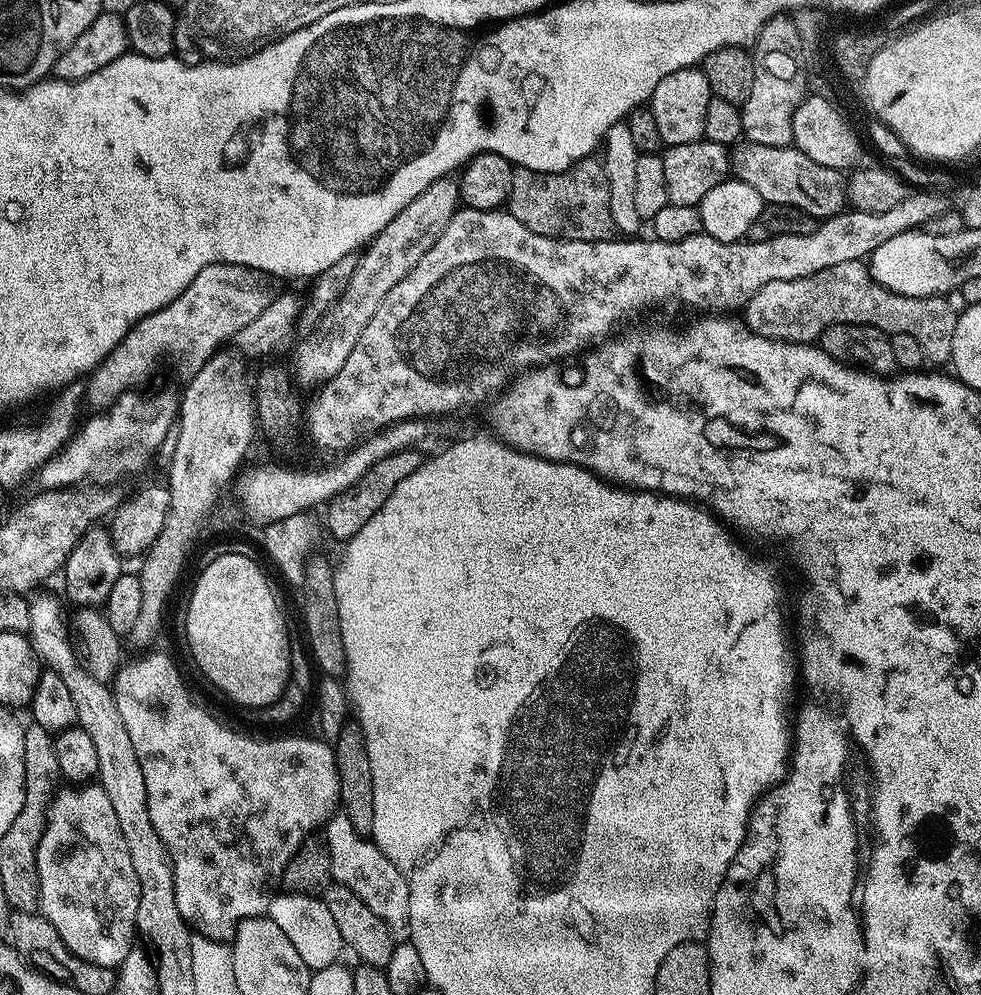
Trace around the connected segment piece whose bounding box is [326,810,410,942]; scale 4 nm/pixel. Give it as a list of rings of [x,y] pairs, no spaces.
[[[343,810],[328,819],[326,839],[330,846],[333,881],[354,890],[354,894],[358,894],[358,898],[362,898],[362,902],[366,902],[366,906],[370,906],[370,910],[374,910],[374,914],[386,922],[393,940],[407,941],[410,930],[410,886],[398,866],[394,866],[394,862],[382,854],[375,840],[354,830],[353,823]]]

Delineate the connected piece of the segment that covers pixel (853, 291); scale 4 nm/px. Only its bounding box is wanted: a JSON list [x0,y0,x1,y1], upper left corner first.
[742,260,957,365]

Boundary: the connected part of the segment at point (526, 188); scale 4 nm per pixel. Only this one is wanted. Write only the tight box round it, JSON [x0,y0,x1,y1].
[506,158,617,242]

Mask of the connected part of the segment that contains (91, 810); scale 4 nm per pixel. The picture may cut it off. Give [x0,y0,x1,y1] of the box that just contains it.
[38,782,138,970]

